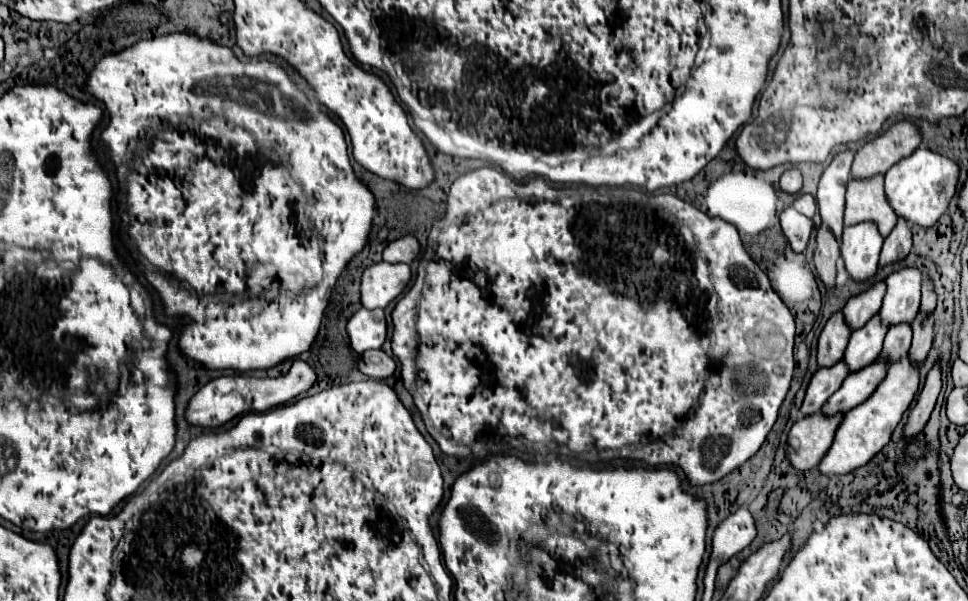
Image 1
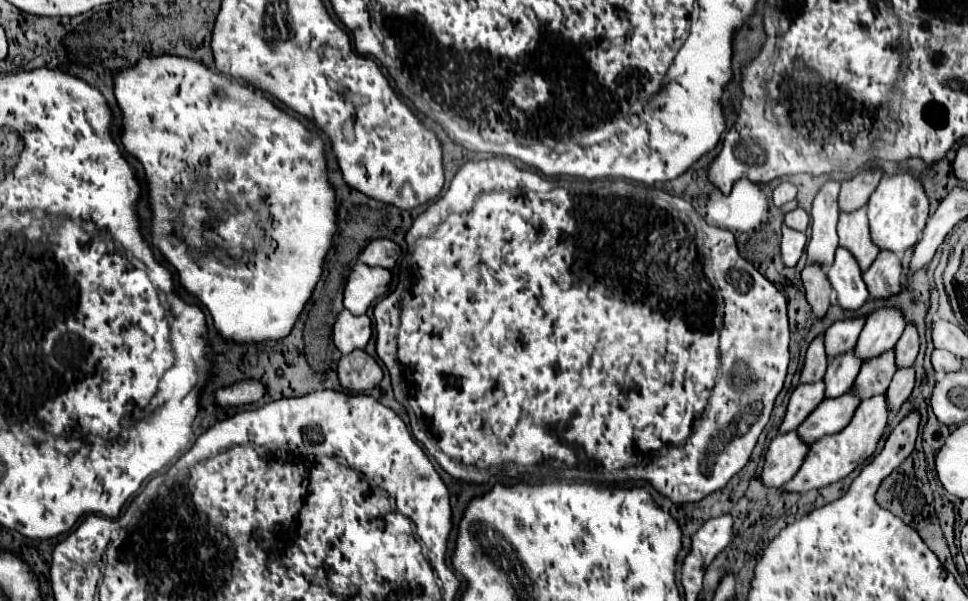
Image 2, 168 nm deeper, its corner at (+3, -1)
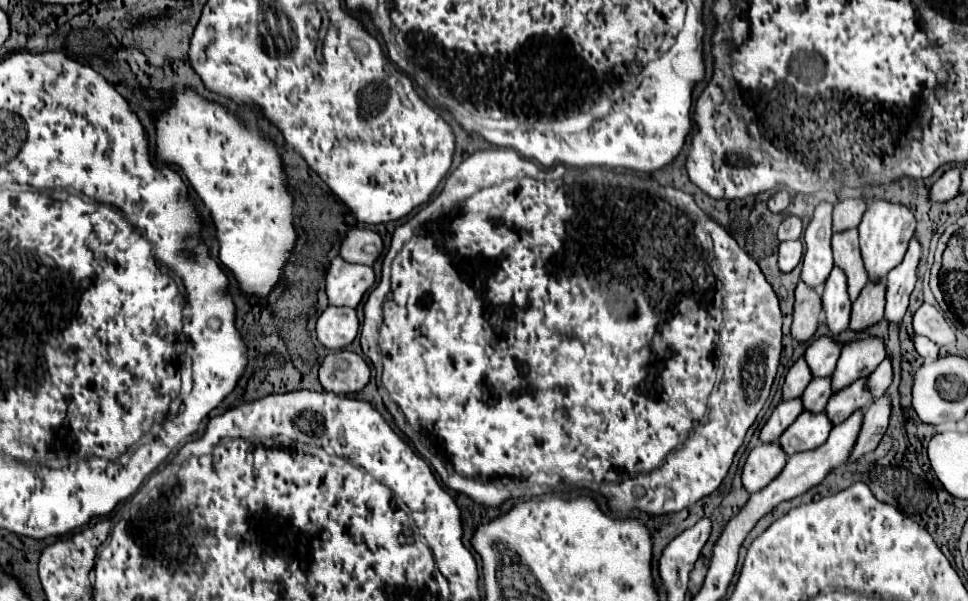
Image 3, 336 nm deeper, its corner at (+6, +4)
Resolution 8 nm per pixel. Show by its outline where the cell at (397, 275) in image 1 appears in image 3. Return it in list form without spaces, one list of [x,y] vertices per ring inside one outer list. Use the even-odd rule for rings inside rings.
[[[335,256],[327,268],[325,292],[331,306],[357,308],[363,294],[373,286],[375,274],[371,266],[349,264],[341,256]]]

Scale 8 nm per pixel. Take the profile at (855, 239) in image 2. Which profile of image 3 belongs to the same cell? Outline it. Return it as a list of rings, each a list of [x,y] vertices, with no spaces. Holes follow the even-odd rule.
[[[845,230],[833,234],[833,258],[835,258],[835,266],[845,272],[849,298],[851,302],[855,302],[867,282],[867,274],[857,242],[857,230]]]

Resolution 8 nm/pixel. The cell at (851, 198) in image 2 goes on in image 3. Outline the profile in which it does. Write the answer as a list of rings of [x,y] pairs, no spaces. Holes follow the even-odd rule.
[[[861,198],[857,200],[843,200],[833,210],[833,230],[845,232],[851,228],[857,228],[861,222],[861,216],[865,212],[865,202]]]

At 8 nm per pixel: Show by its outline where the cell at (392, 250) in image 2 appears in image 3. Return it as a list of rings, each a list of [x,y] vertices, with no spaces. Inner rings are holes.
[[[353,228],[343,236],[339,254],[345,262],[371,266],[375,262],[375,258],[381,254],[381,250],[383,250],[383,240],[379,238],[379,234],[375,234],[373,230],[367,230],[367,228],[363,228],[363,230]]]

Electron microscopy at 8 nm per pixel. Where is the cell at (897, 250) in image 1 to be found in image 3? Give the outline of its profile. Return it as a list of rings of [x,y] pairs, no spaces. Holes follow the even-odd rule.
[[[885,282],[867,284],[861,290],[859,298],[853,302],[849,330],[863,332],[869,326],[877,324],[883,318],[883,308],[885,308]]]

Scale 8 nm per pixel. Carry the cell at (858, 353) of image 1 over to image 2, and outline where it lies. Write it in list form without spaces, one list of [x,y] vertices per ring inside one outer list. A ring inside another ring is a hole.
[[[854,349],[848,353],[842,353],[840,357],[834,357],[828,363],[828,371],[824,377],[826,383],[826,397],[840,397],[852,387],[852,381],[856,379],[856,373],[860,371],[860,357],[856,357]]]

